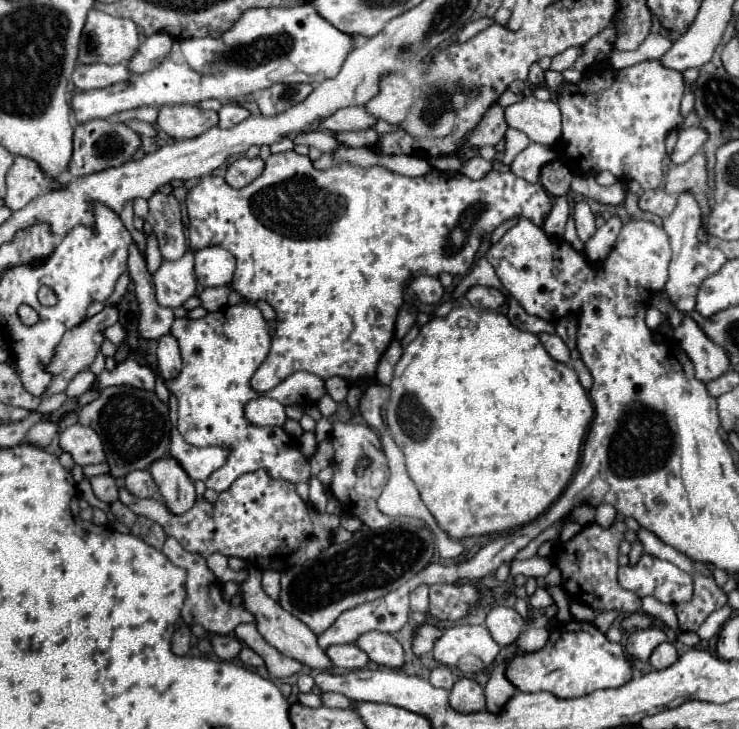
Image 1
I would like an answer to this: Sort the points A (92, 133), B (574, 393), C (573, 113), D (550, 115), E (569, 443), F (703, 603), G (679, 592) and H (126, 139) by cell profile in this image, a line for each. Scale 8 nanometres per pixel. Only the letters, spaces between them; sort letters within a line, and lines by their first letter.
A H
B E
C
D
F
G

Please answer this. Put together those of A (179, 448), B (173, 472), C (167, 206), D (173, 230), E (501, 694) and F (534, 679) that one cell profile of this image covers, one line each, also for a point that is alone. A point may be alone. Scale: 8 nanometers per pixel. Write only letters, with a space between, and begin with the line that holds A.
A
B
C D
E
F

